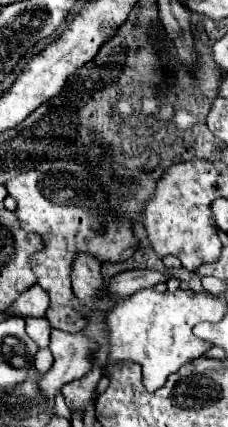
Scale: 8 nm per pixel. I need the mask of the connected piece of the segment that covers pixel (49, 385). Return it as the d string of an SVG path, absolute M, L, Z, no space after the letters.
M53 330L49 348L55 362L51 370L39 378L37 388L47 402L55 402L55 396L67 382L83 378L91 370L91 352L97 346L87 338L81 338L81 334Z

